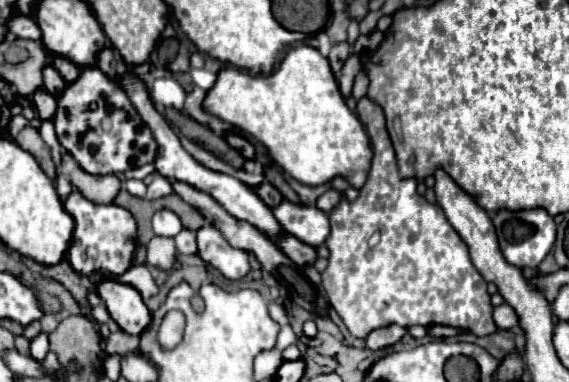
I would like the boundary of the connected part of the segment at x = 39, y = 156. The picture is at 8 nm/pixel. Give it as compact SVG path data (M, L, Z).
M28 125L28 127L24 127L24 129L18 133L16 143L18 143L24 151L32 153L32 155L36 157L36 161L40 163L40 167L44 169L44 173L54 181L56 169L54 169L54 163L52 163L52 159L50 159L50 149L48 149L46 143L42 141L40 133L38 133L34 127Z

